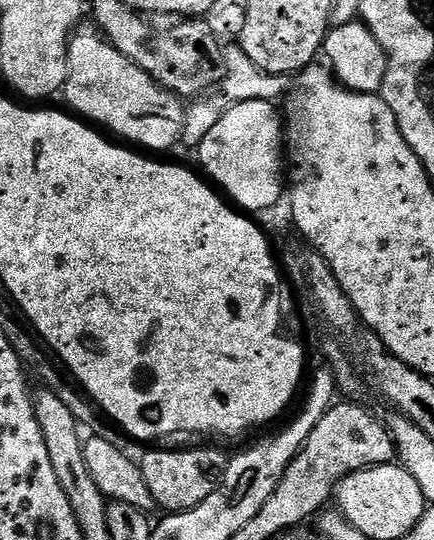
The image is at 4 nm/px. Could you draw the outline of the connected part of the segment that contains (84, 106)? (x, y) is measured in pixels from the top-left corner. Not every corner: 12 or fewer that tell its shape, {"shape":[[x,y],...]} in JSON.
{"shape":[[96,37],[67,45],[66,107],[152,153],[184,101]]}

